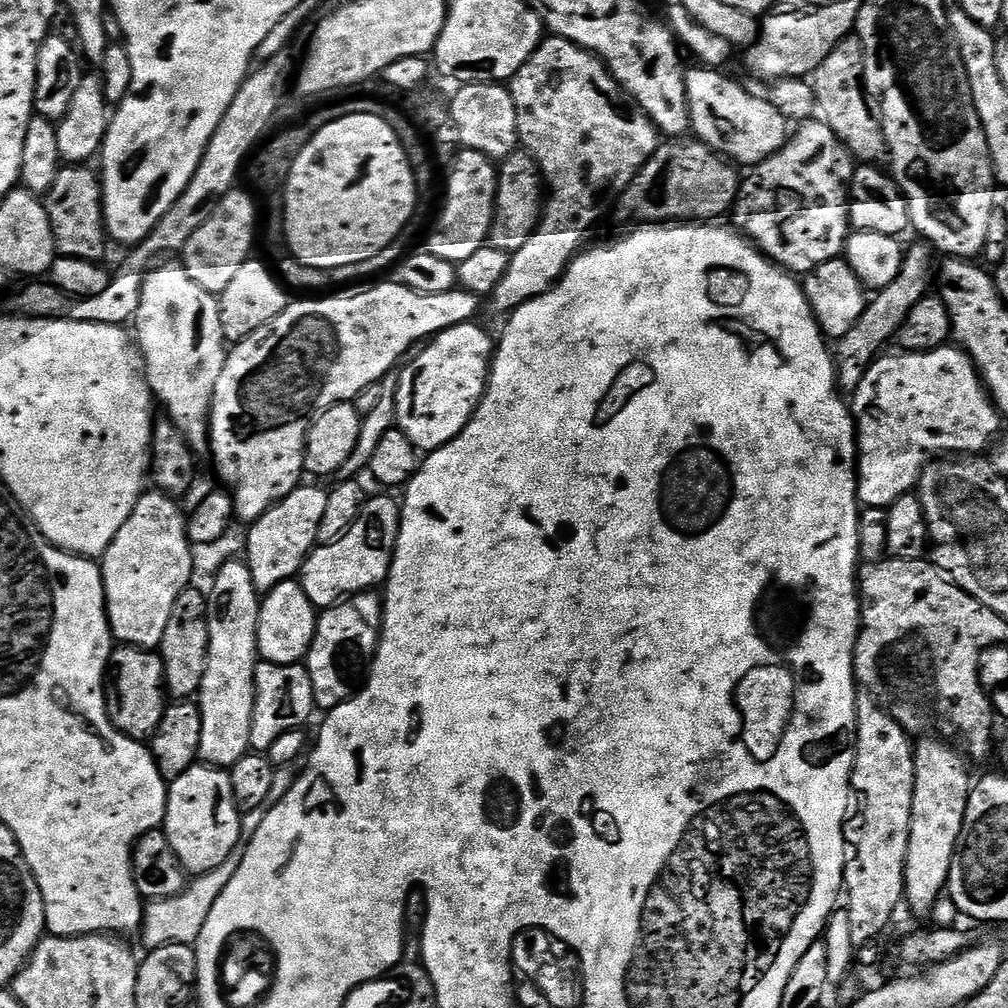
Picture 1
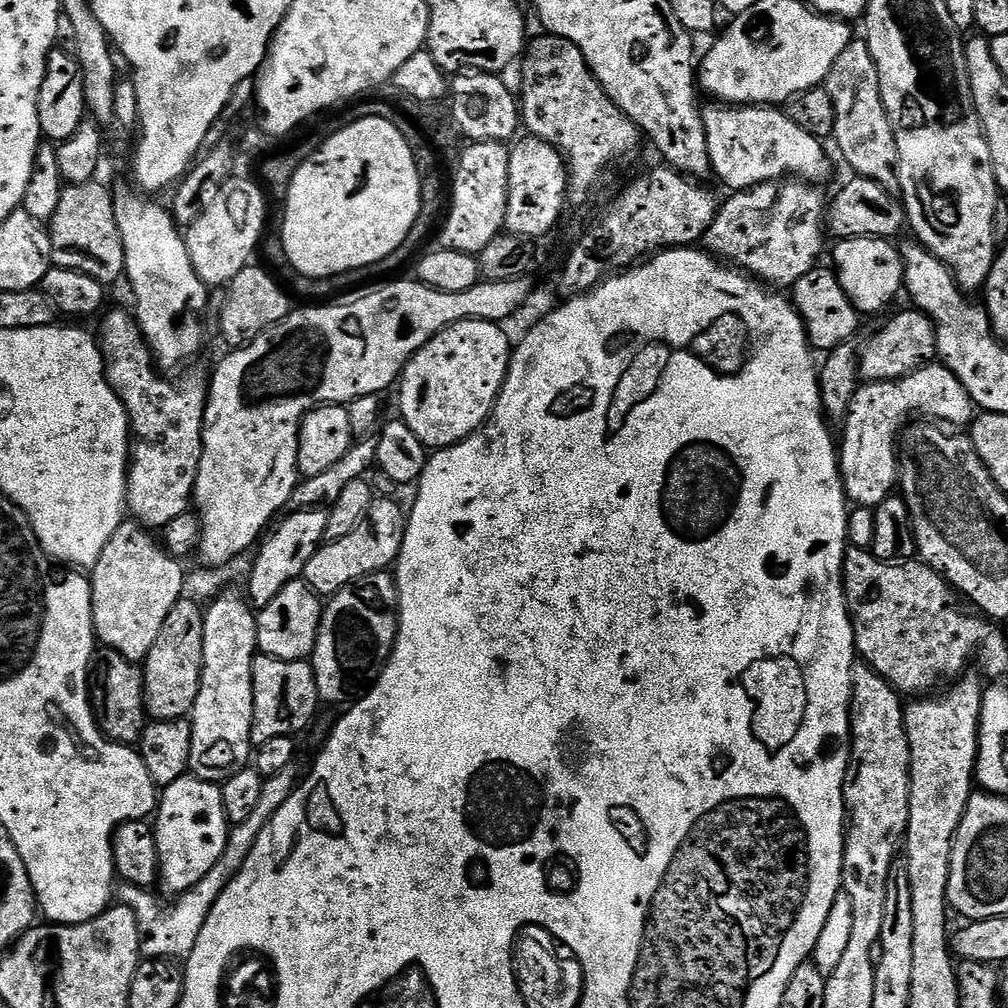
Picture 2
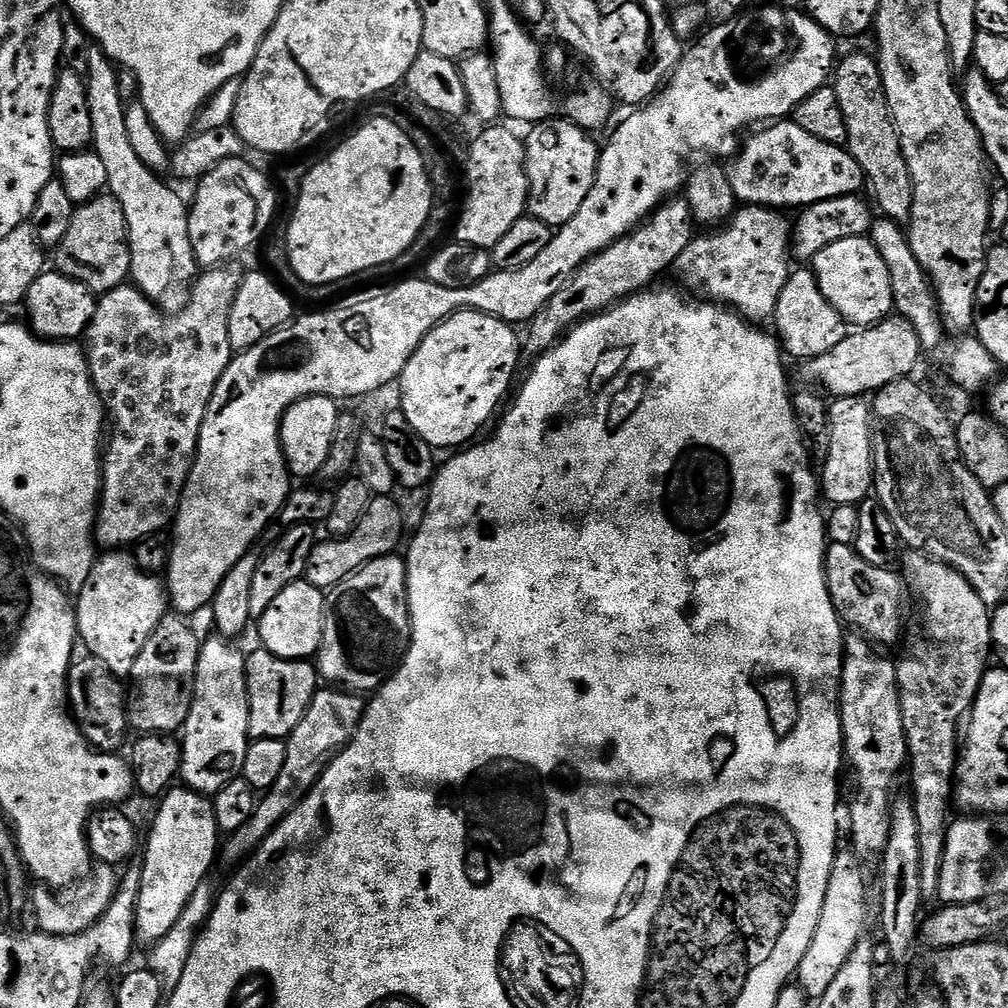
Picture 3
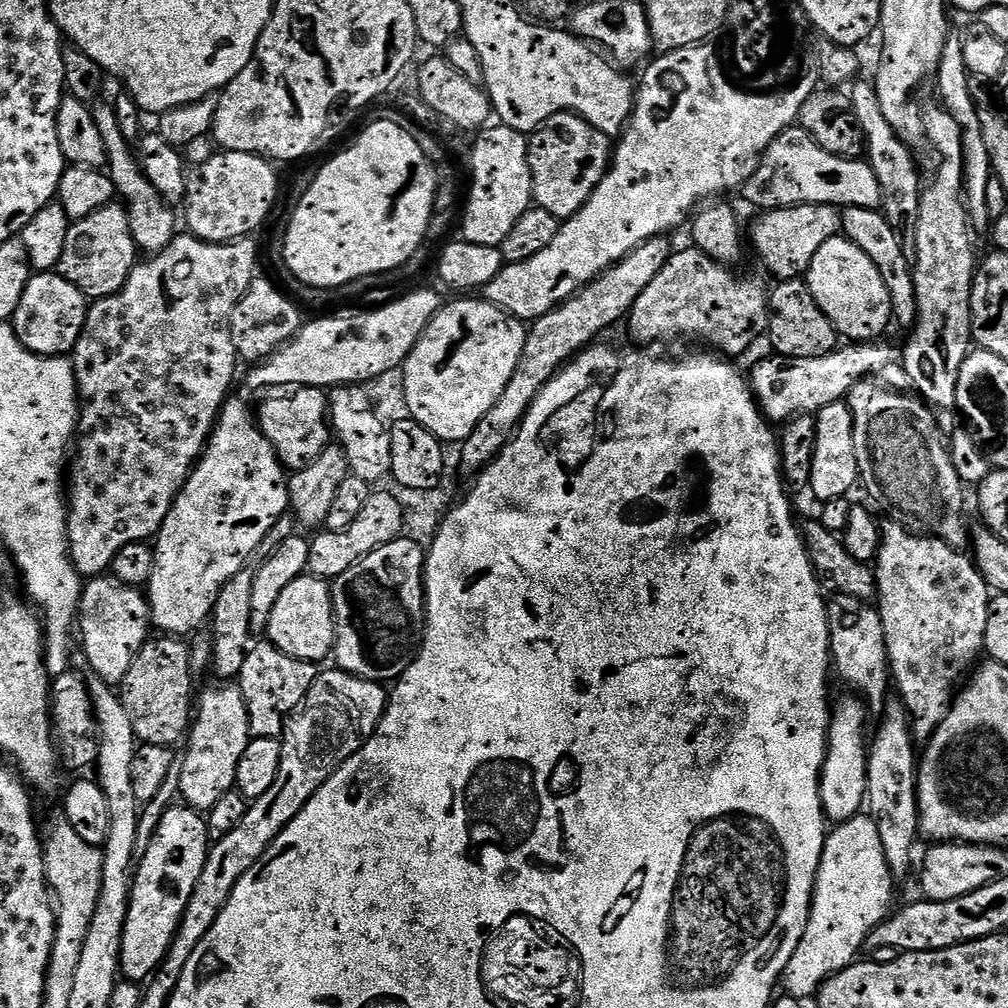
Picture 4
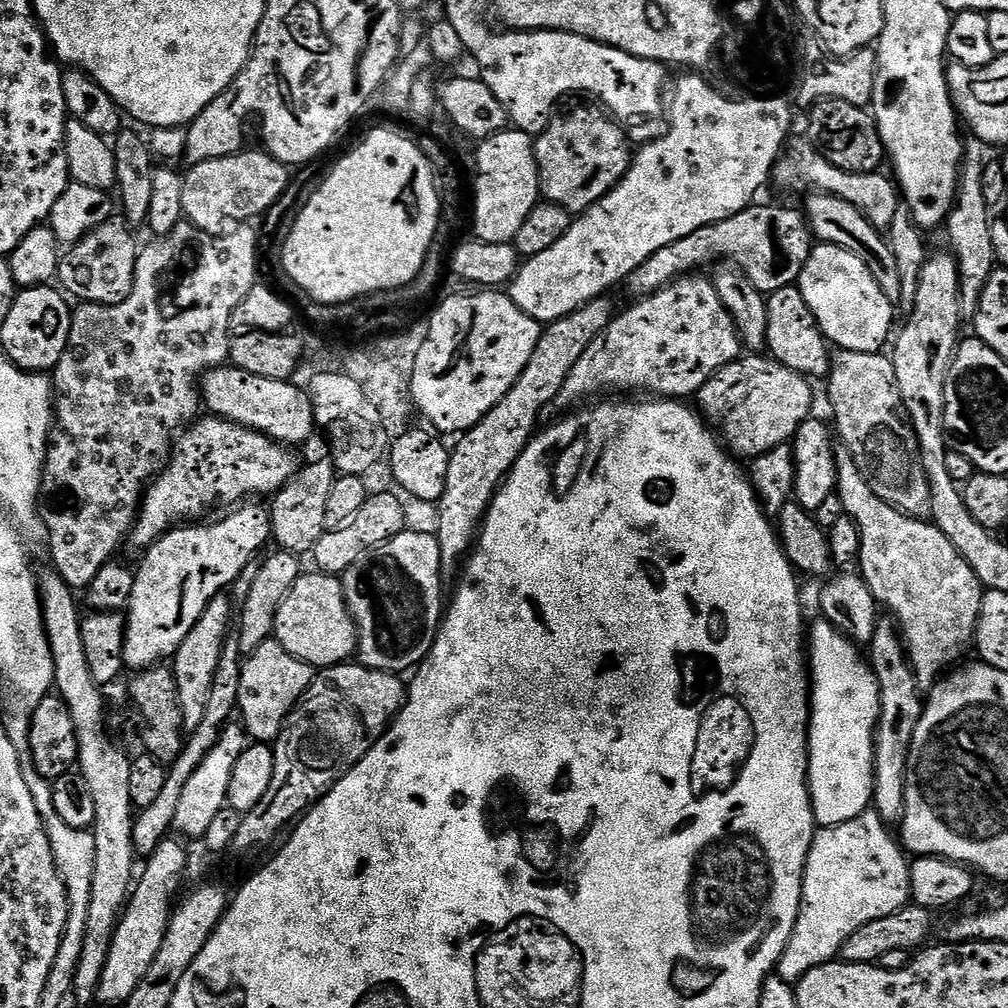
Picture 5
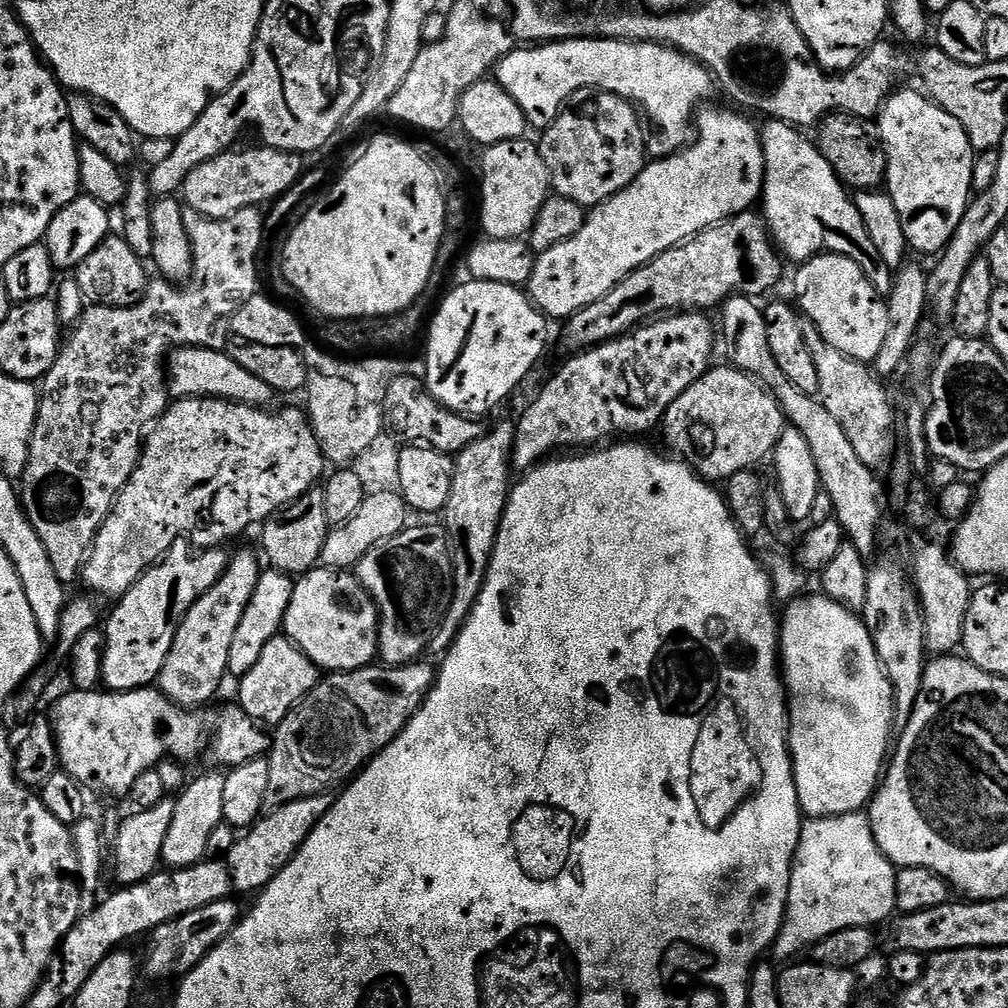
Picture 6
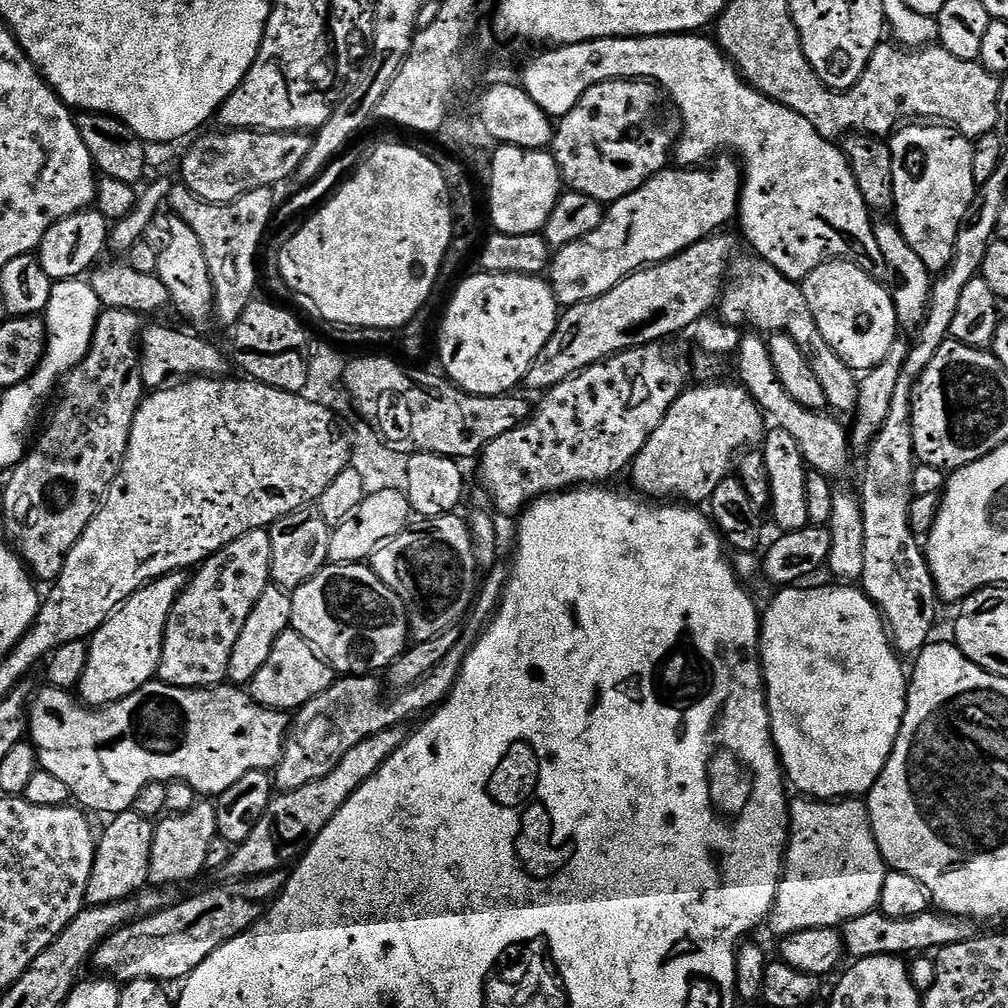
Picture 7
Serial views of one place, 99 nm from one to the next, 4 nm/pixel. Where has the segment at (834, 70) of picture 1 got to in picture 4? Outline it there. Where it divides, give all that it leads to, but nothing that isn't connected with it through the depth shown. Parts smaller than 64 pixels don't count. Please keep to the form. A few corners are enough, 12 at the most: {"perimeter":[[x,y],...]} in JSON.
{"perimeter":[[876,85],[850,95],[880,208],[902,254],[916,255],[922,176],[886,122]]}

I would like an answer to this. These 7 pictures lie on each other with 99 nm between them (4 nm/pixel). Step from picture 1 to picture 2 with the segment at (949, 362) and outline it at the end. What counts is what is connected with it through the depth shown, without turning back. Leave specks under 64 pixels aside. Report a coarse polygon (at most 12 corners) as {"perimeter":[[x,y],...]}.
{"perimeter":[[939,362],[861,383],[842,421],[840,477],[874,510],[900,474],[912,411],[968,426],[970,394]]}

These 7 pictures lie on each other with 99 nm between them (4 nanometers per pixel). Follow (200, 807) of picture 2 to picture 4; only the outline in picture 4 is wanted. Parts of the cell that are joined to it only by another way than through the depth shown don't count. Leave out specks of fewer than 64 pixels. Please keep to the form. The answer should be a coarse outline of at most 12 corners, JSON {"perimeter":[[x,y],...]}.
{"perimeter":[[173,806],[134,868],[125,981],[164,963],[202,878],[207,819]]}

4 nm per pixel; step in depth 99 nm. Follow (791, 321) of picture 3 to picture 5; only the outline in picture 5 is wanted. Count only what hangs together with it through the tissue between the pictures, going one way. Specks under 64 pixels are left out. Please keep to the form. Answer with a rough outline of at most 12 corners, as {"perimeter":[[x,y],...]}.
{"perimeter":[[799,287],[767,297],[766,348],[809,378],[827,377],[830,345]]}

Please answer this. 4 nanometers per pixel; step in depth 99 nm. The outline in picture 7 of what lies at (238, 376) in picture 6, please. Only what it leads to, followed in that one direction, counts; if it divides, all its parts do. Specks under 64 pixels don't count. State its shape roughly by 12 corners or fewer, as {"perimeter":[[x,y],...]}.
{"perimeter":[[152,324],[138,337],[148,390],[223,377],[230,360],[208,340]]}

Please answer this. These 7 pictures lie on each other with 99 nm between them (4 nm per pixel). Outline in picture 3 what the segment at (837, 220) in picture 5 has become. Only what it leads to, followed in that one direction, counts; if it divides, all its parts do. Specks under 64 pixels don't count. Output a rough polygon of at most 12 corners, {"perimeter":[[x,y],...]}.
{"perimeter":[[880,218],[870,239],[890,270],[895,315],[964,392],[997,379],[975,334],[946,337],[936,293],[905,229]]}

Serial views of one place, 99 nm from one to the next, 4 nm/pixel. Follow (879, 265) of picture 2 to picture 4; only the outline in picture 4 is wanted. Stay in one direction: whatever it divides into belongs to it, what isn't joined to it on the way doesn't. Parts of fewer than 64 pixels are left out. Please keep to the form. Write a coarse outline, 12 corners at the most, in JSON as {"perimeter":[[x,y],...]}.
{"perimeter":[[841,234],[806,283],[848,342],[876,342],[892,303],[870,254]]}

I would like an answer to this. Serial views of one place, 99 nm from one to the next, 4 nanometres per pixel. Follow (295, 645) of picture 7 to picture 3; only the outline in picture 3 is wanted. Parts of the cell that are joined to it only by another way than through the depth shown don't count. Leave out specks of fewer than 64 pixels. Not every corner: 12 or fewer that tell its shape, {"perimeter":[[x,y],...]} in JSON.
{"perimeter":[[248,652],[248,735],[284,740],[318,691],[318,668]]}

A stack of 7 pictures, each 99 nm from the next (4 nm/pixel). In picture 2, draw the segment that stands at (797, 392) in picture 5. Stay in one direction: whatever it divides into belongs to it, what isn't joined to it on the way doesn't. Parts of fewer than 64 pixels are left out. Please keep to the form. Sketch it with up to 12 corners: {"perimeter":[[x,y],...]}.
{"perimeter":[[900,312],[859,349],[860,379],[900,380],[937,359],[925,312]]}

